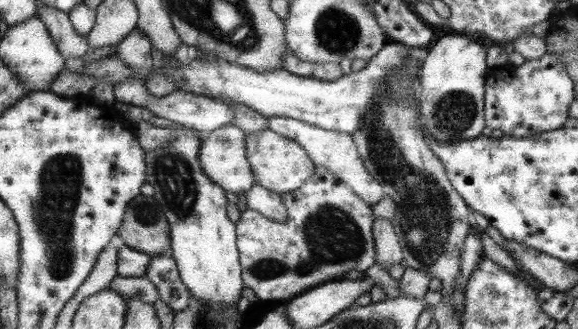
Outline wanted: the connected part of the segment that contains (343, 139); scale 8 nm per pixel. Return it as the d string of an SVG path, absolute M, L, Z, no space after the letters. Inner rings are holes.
M281 116L267 118L267 123L269 123L269 130L297 141L297 144L306 149L308 155L317 165L324 165L325 168L329 169L329 172L340 177L342 181L345 181L345 184L353 189L353 192L356 192L363 200L368 201L370 205L377 204L384 197L383 187L365 168L352 134L320 129L315 125L307 124L307 122L293 118L281 118Z

